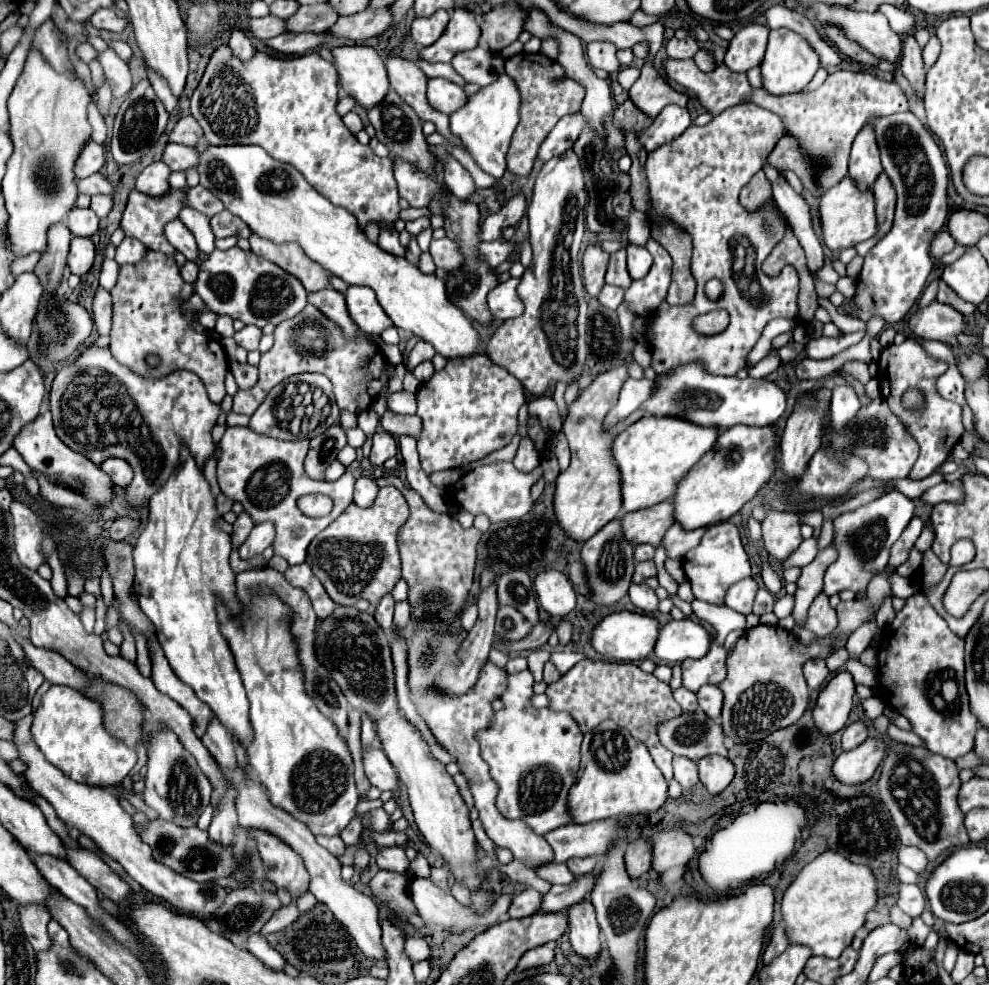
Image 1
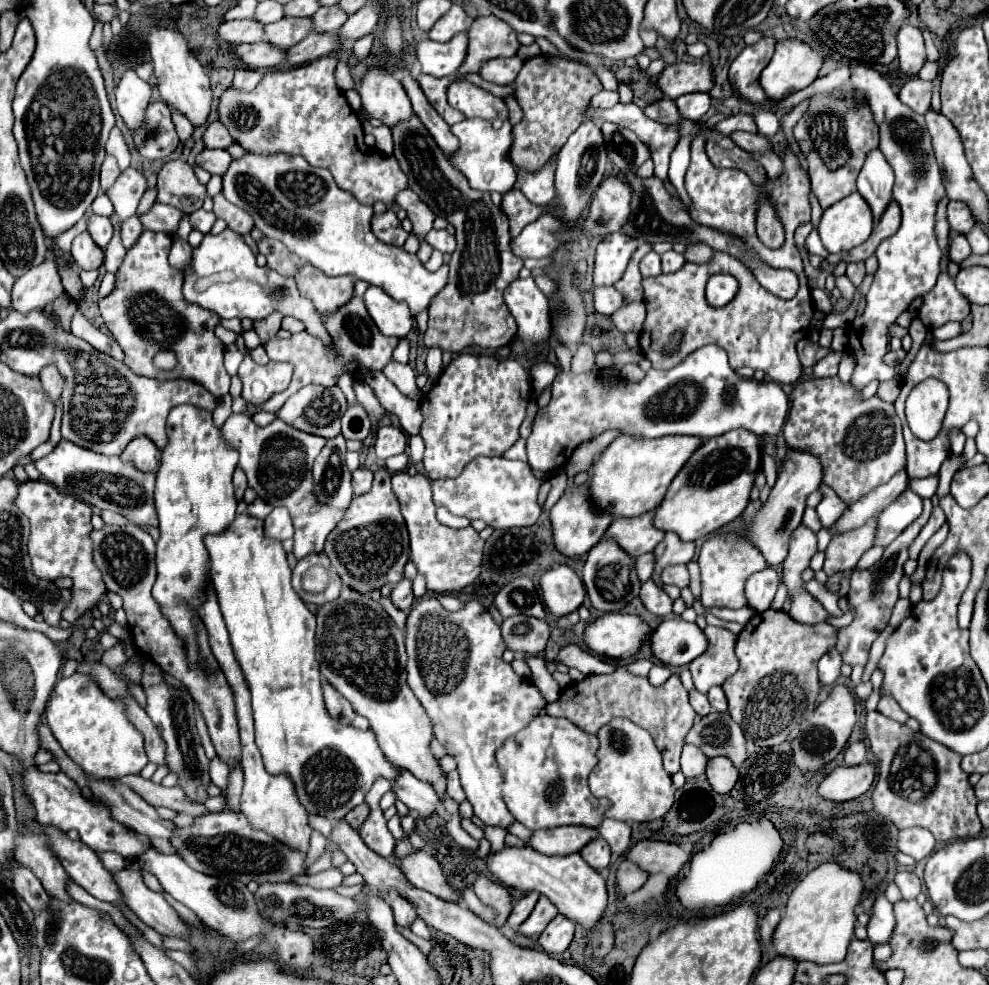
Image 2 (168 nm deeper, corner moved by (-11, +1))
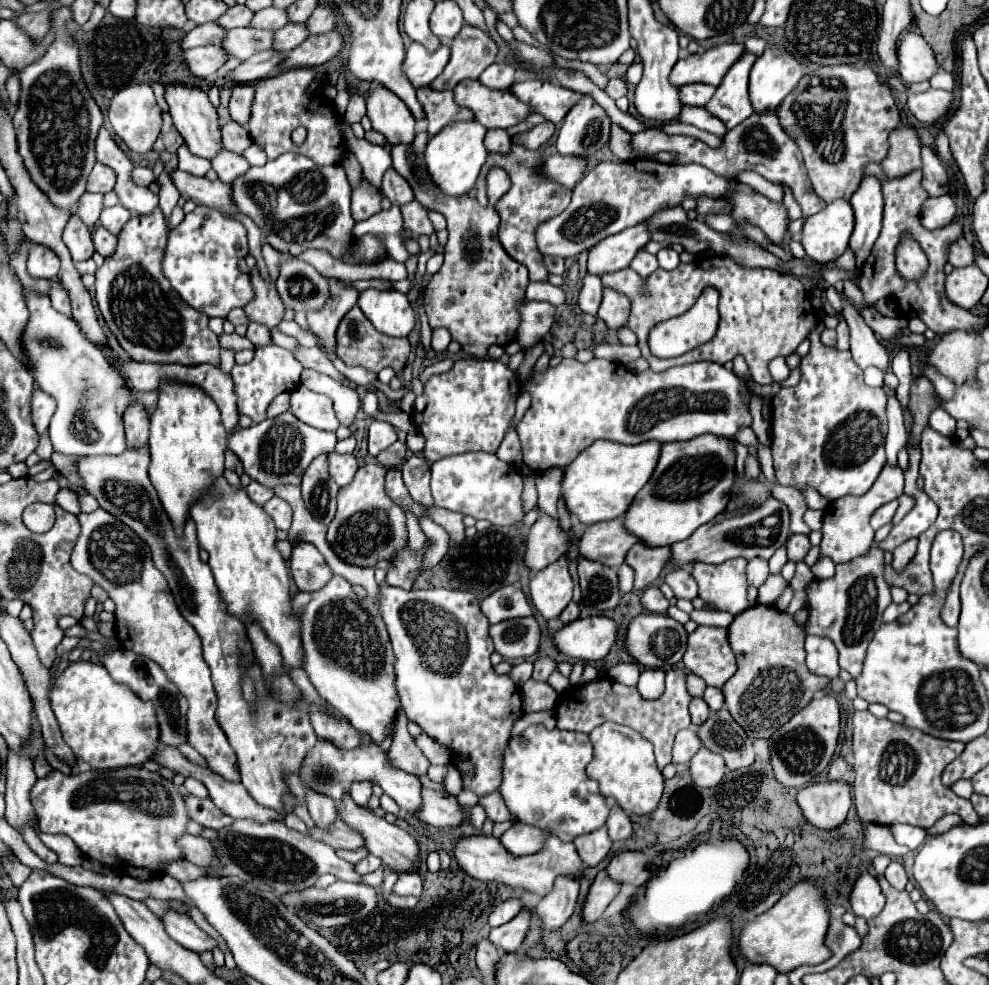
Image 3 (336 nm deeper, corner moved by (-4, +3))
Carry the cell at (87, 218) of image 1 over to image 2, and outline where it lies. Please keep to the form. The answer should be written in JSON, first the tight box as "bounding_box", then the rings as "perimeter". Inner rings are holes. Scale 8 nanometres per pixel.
{"bounding_box":[88,215,114,249],"perimeter":[[[92,215],[88,219],[88,233],[92,235],[92,239],[98,243],[98,247],[106,249],[112,235],[114,235],[114,227],[110,223],[108,217],[100,217],[100,215]]]}

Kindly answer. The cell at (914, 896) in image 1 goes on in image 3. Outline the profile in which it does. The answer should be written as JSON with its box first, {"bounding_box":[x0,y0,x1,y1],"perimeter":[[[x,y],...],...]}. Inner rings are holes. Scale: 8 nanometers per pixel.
{"bounding_box":[885,861,909,889],"perimeter":[[[891,861],[887,871],[885,871],[885,879],[895,887],[895,889],[905,889],[909,877],[905,873],[905,867],[899,861]]]}

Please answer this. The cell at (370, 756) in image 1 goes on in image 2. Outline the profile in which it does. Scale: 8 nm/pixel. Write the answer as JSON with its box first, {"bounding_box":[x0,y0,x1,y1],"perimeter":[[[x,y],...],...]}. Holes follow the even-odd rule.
{"bounding_box":[392,769,440,819],"perimeter":[[[404,769],[400,771],[396,783],[392,785],[392,791],[410,811],[416,811],[422,819],[432,817],[440,807],[440,799],[432,791],[432,787],[426,781],[416,779],[412,773]]]}

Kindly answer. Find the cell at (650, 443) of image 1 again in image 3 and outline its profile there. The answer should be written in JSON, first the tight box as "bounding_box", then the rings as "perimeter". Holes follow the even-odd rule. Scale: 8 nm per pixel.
{"bounding_box":[561,439,663,525],"perimeter":[[[607,439],[595,441],[583,453],[579,453],[579,457],[569,463],[569,467],[565,467],[561,495],[567,503],[567,509],[575,513],[583,525],[623,517],[629,511],[635,495],[653,475],[661,447],[663,443],[655,439],[641,441],[637,445],[623,445]]]}

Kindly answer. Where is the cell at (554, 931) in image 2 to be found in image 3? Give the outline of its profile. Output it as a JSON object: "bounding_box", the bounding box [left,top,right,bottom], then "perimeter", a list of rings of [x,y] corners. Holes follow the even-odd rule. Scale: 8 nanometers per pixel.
{"bounding_box":[535,879,579,931],"perimeter":[[[561,879],[561,883],[557,883],[557,891],[541,899],[535,907],[537,917],[541,919],[541,929],[557,931],[561,925],[565,925],[575,911],[577,895],[579,895],[579,883],[573,883],[573,879]]]}

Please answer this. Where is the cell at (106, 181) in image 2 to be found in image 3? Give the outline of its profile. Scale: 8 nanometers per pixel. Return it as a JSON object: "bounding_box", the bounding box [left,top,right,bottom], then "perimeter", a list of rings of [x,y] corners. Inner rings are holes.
{"bounding_box":[87,163,115,193],"perimeter":[[[95,163],[93,171],[89,175],[87,191],[89,193],[109,193],[109,191],[113,191],[113,183],[115,183],[115,173],[111,171],[111,167]]]}

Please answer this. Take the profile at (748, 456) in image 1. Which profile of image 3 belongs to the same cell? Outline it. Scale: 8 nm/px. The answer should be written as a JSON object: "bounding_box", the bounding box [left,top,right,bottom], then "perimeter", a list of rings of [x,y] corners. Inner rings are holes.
{"bounding_box":[625,433,735,547],"perimeter":[[[711,433],[689,441],[665,443],[661,459],[649,483],[633,499],[625,527],[643,543],[661,547],[687,539],[695,529],[725,511],[735,481],[735,445],[727,437]]]}

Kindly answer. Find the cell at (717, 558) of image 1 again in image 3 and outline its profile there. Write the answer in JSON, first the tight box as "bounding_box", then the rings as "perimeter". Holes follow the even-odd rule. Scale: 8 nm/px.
{"bounding_box":[693,559,747,615],"perimeter":[[[729,559],[721,565],[695,561],[693,579],[699,585],[699,597],[705,603],[713,603],[719,611],[739,615],[747,609],[745,567],[745,559]]]}

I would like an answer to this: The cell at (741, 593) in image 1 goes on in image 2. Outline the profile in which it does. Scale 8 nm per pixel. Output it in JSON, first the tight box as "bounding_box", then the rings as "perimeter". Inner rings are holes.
{"bounding_box":[746,567,780,613],"perimeter":[[[766,567],[766,569],[758,571],[758,573],[754,573],[748,579],[748,583],[746,583],[746,599],[748,599],[748,605],[754,611],[758,611],[758,613],[766,611],[770,607],[772,599],[774,599],[778,581],[780,581],[780,575],[772,567]]]}

